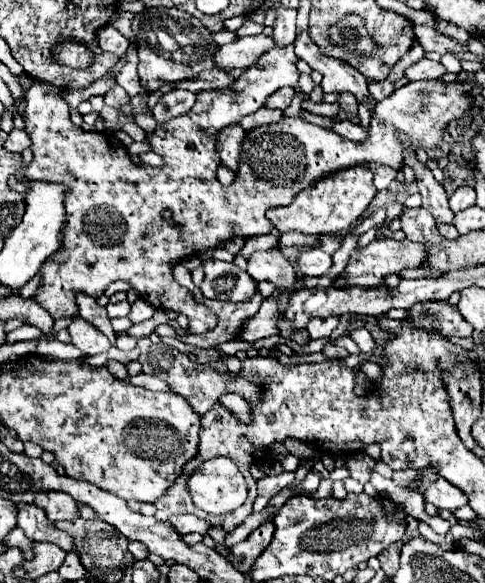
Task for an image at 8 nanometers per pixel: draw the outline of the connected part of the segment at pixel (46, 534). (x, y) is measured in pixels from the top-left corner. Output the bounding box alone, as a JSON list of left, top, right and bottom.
[17,503,73,551]

